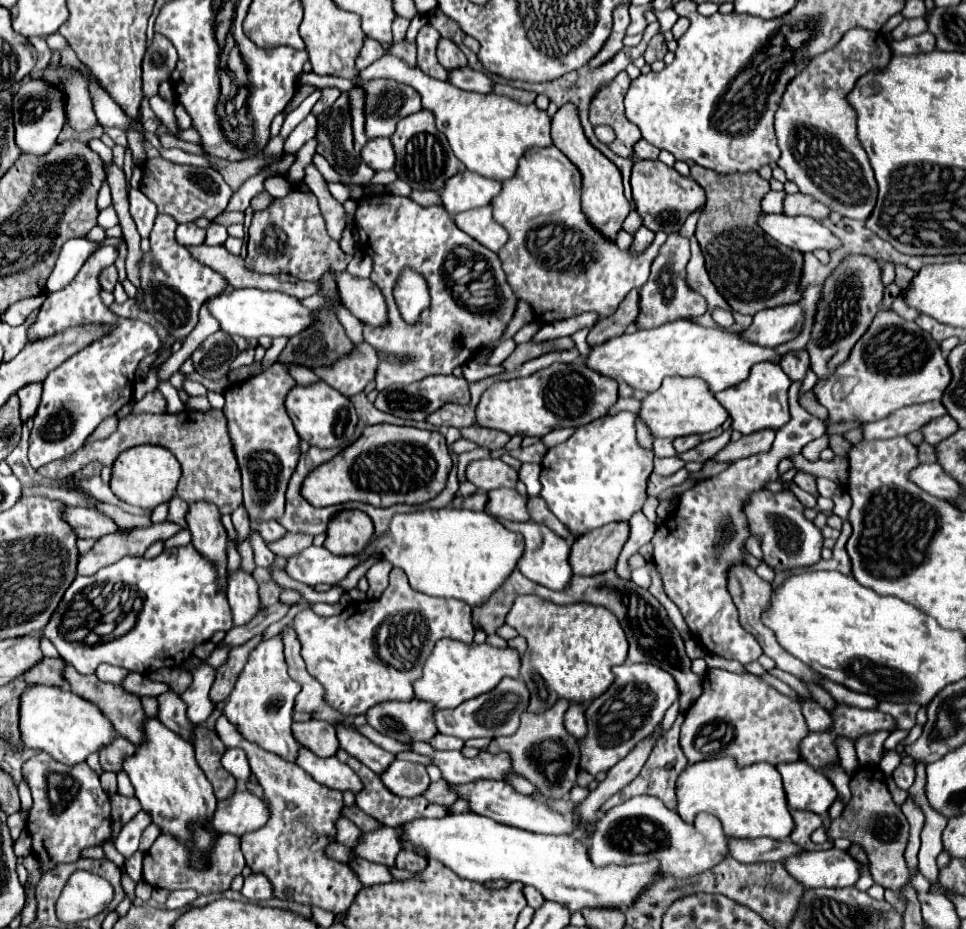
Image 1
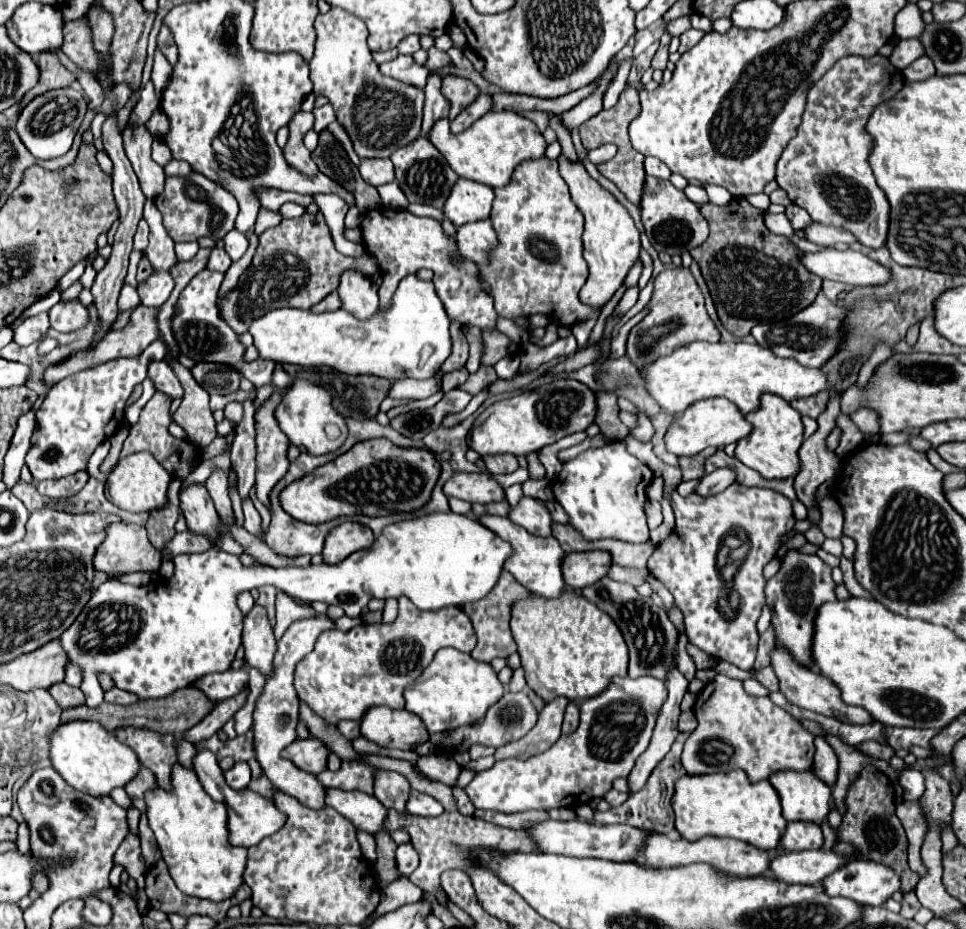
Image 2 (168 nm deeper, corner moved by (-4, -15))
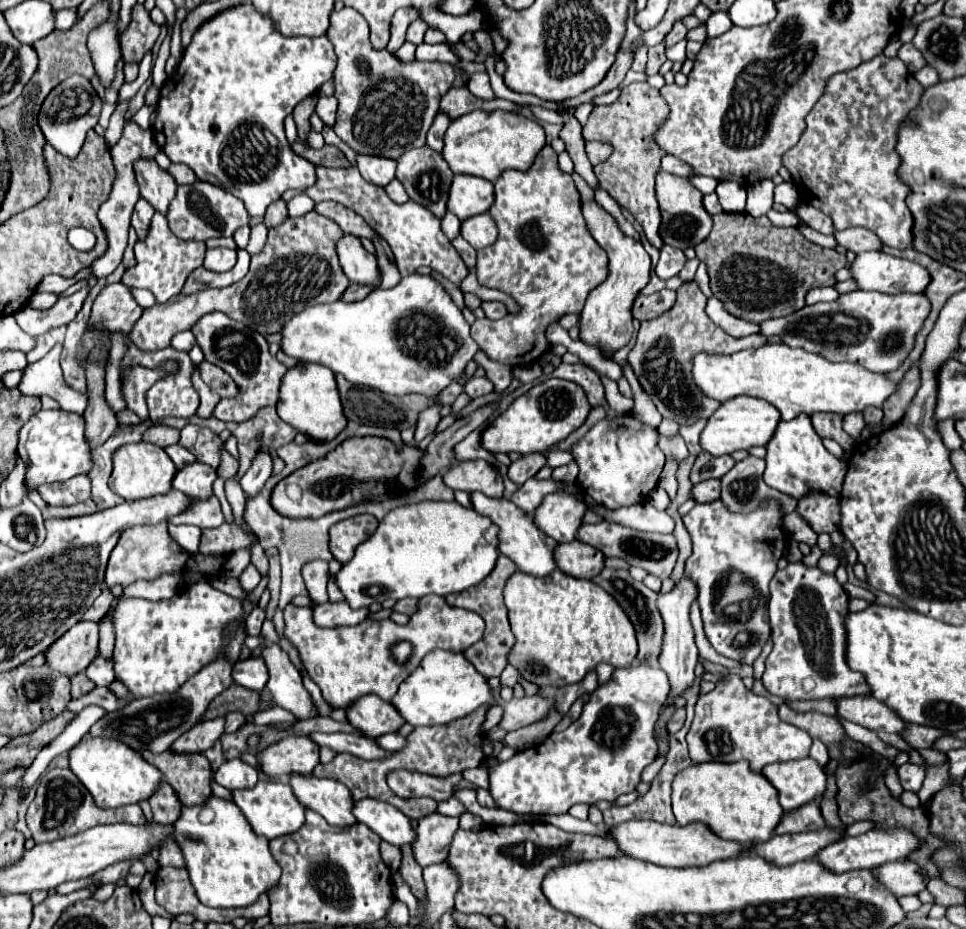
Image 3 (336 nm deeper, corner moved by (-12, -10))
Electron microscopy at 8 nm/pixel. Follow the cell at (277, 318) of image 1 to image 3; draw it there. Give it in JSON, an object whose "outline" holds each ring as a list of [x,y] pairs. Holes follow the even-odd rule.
{"outline":[[[412,274],[400,280],[394,288],[376,288],[364,300],[344,304],[342,300],[332,304],[316,304],[300,314],[294,314],[282,326],[280,348],[284,354],[300,362],[316,362],[328,366],[332,372],[342,374],[356,386],[370,386],[394,396],[418,392],[434,396],[446,388],[478,350],[478,344],[470,336],[470,324],[464,320],[460,308],[452,302],[444,286],[430,274]]]}

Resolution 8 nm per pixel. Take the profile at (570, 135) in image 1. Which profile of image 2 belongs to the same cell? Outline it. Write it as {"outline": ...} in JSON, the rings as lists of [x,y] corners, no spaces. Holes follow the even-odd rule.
{"outline":[[[560,157],[558,163],[560,175],[570,187],[570,197],[584,215],[584,259],[590,267],[590,277],[580,291],[580,301],[594,309],[602,309],[614,297],[628,271],[638,261],[640,233],[628,211],[614,199],[614,195],[604,191],[580,163],[568,163],[564,157]]]}

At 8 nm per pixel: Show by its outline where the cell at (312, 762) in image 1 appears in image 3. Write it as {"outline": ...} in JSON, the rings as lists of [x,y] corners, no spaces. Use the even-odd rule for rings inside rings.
{"outline":[[[374,798],[354,800],[352,814],[358,822],[366,824],[382,840],[386,840],[394,846],[412,844],[416,838],[412,824],[410,824],[410,818],[406,814],[400,814],[400,810],[396,810],[388,802],[380,802]]]}

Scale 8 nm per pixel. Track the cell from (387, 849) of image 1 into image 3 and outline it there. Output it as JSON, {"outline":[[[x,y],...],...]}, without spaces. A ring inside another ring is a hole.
{"outline":[[[434,812],[412,822],[412,828],[416,830],[416,842],[412,842],[412,852],[416,862],[420,862],[420,866],[424,868],[444,862],[452,836],[458,828],[458,818],[440,816],[438,812]]]}

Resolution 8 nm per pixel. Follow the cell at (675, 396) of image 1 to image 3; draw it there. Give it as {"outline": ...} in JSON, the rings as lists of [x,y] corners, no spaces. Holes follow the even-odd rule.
{"outline":[[[736,396],[722,402],[716,414],[708,418],[706,428],[700,434],[700,446],[712,456],[732,454],[734,450],[746,450],[750,446],[764,446],[772,438],[778,420],[780,420],[780,412],[772,404],[750,396]]]}

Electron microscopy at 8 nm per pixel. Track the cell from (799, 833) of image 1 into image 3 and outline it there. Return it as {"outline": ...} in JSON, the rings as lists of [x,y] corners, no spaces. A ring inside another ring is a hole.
{"outline":[[[808,802],[806,806],[786,812],[780,824],[776,826],[776,834],[796,834],[796,832],[812,832],[812,830],[824,830],[826,822],[822,818],[818,802]]]}

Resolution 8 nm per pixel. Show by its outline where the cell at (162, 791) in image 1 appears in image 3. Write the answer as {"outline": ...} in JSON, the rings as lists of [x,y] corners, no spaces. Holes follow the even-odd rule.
{"outline":[[[210,796],[202,806],[182,806],[180,818],[172,824],[176,844],[182,850],[186,870],[190,876],[190,882],[196,890],[196,896],[202,904],[212,908],[238,908],[238,906],[250,906],[258,894],[272,888],[280,878],[280,866],[274,862],[270,850],[268,850],[268,838],[256,836],[246,822],[240,808],[236,808],[230,800]]]}

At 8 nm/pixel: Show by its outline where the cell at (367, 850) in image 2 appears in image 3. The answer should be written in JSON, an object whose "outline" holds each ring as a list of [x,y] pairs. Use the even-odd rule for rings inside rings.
{"outline":[[[382,842],[382,844],[380,844],[380,856],[382,856],[382,860],[384,860],[392,870],[396,870],[396,868],[400,866],[400,858],[402,858],[400,848],[396,848],[396,846],[388,844],[388,842]]]}

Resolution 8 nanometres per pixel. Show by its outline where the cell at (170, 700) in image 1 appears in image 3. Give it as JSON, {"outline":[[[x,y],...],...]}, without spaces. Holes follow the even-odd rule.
{"outline":[[[278,780],[258,782],[252,790],[234,790],[232,800],[242,810],[252,830],[258,836],[264,836],[268,840],[292,834],[304,824],[304,806],[296,800],[296,796],[292,794],[292,788],[286,782],[278,782]]]}

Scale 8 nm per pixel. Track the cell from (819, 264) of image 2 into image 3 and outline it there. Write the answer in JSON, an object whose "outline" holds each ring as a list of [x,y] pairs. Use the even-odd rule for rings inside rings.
{"outline":[[[860,252],[848,266],[860,290],[878,290],[886,294],[924,292],[930,274],[916,262],[896,258],[884,252]]]}

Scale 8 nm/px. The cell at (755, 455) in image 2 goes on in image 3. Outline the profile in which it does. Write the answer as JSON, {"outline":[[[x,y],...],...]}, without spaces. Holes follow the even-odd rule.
{"outline":[[[800,414],[792,422],[780,420],[776,434],[768,440],[766,446],[766,472],[764,482],[784,494],[794,498],[802,498],[812,488],[820,490],[828,496],[838,496],[842,490],[842,482],[846,476],[846,464],[832,456],[824,446],[816,430],[812,430],[812,422],[808,414]]]}

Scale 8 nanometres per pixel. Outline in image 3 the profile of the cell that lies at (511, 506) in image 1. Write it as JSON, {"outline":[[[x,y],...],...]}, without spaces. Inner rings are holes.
{"outline":[[[554,492],[546,494],[544,502],[540,502],[538,510],[534,512],[534,522],[556,542],[572,542],[576,538],[578,526],[582,524],[584,512],[586,506],[574,496]]]}

